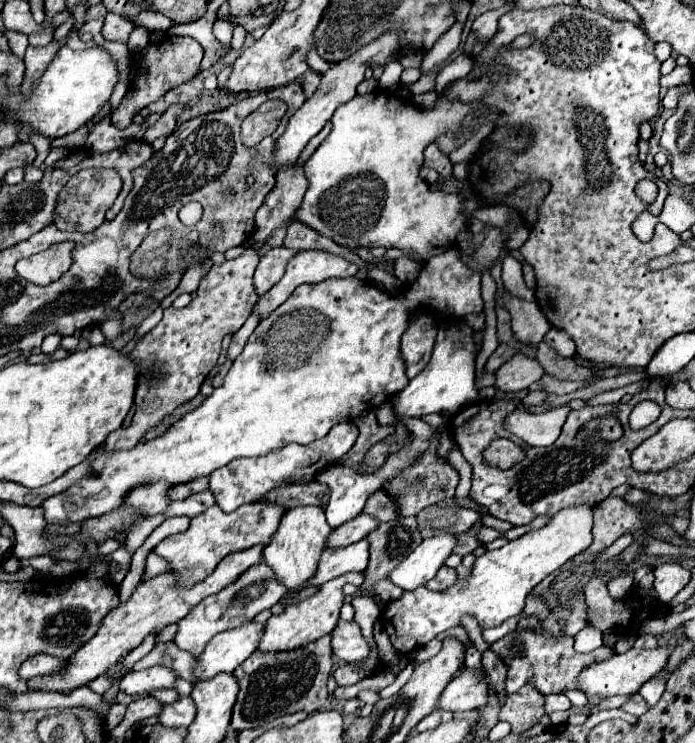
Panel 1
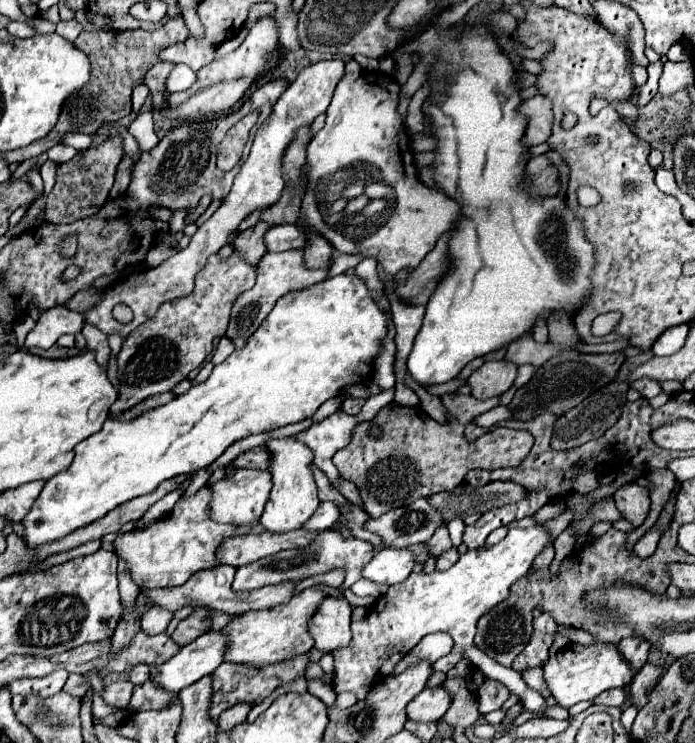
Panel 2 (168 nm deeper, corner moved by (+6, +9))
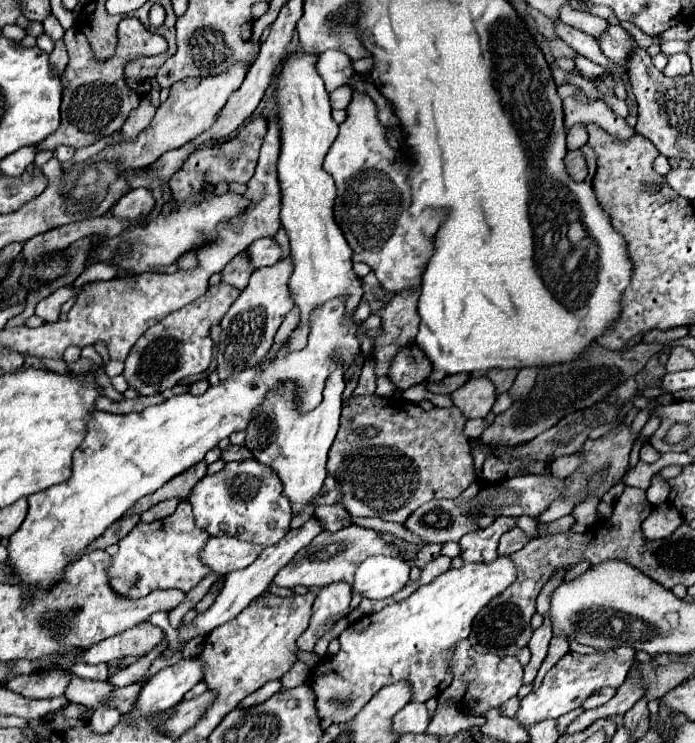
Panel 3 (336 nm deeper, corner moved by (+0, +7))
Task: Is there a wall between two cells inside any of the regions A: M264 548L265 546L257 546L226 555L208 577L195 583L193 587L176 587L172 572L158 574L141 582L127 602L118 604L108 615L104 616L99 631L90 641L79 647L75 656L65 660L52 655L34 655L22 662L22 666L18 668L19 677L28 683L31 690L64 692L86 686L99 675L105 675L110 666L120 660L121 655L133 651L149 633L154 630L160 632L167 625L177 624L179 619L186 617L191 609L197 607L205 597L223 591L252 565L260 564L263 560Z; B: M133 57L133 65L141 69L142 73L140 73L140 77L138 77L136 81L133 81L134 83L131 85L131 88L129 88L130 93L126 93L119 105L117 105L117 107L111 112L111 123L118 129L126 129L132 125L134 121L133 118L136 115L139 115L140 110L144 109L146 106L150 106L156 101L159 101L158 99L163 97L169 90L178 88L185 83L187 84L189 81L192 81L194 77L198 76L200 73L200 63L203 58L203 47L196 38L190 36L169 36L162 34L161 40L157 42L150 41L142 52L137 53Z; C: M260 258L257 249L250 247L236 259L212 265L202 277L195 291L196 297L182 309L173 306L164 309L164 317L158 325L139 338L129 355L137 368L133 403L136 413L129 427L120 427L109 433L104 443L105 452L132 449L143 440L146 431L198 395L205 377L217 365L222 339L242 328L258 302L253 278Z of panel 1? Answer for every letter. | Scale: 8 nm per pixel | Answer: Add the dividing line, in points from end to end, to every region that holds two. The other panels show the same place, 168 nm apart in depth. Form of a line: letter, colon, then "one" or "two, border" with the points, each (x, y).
A: two, border (67, 660), (66, 665), (59, 673), (45, 674), (31, 678), (27, 682)
B: one
C: one

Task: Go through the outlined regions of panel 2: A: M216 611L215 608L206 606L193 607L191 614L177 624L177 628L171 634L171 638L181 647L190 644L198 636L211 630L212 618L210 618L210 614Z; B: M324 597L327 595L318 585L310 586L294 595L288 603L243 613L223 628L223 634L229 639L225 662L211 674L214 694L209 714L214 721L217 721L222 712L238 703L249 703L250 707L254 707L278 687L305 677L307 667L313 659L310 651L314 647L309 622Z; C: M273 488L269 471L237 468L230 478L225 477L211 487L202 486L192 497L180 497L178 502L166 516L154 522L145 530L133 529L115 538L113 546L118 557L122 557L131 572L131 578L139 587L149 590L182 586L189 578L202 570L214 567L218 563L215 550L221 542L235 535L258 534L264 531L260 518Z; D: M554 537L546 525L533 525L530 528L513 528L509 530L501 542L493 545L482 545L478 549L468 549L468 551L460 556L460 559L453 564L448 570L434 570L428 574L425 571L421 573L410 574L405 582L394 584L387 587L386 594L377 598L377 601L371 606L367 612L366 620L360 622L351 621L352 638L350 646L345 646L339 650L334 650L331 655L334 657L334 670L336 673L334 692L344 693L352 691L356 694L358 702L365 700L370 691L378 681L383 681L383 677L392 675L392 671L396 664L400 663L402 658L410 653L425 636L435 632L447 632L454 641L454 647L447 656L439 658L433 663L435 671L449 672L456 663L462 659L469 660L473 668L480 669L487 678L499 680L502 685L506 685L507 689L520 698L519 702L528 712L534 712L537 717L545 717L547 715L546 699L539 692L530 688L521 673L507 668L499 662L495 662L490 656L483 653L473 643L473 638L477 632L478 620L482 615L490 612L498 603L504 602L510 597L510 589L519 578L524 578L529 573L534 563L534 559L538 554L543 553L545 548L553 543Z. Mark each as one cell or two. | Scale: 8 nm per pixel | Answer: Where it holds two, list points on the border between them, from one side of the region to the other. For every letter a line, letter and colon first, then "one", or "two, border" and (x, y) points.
A: one
B: two, border (309, 652), (298, 653), (286, 660), (259, 667), (253, 664), (225, 661)
C: two, border (210, 487), (210, 516), (215, 521), (235, 525), (251, 524), (258, 521)
D: one

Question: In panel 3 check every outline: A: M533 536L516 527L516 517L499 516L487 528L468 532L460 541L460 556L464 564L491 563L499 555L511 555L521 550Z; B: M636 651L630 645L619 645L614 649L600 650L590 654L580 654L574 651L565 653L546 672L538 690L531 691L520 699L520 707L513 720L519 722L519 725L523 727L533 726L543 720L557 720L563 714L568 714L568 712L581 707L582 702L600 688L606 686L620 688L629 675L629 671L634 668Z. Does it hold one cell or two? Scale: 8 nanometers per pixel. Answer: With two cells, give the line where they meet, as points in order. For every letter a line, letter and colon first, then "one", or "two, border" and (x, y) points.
A: two, border (515, 527), (508, 529), (499, 538), (496, 549), (498, 555)
B: one

